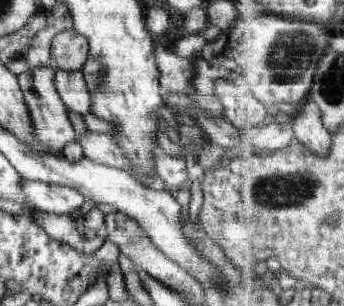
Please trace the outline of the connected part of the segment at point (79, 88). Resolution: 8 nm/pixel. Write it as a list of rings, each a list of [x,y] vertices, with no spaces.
[[[56,69],[54,85],[68,111],[82,116],[92,114],[90,91],[86,87],[86,81],[84,81],[84,75],[82,75],[81,71]]]

